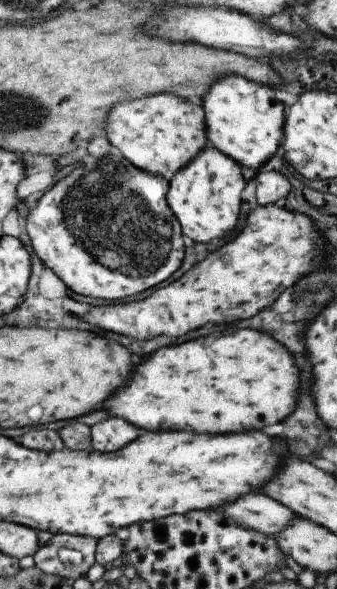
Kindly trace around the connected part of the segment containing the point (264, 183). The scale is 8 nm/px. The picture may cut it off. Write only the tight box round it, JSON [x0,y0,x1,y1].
[251,172,290,206]

